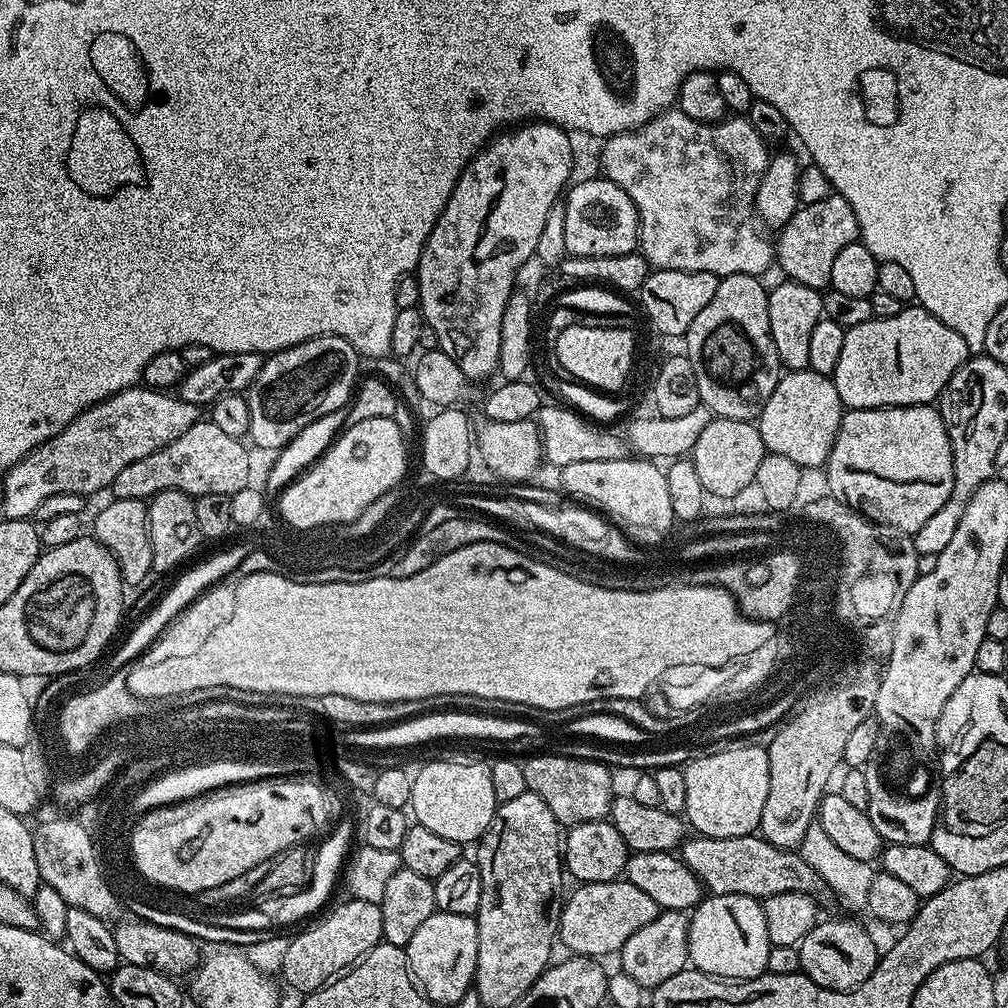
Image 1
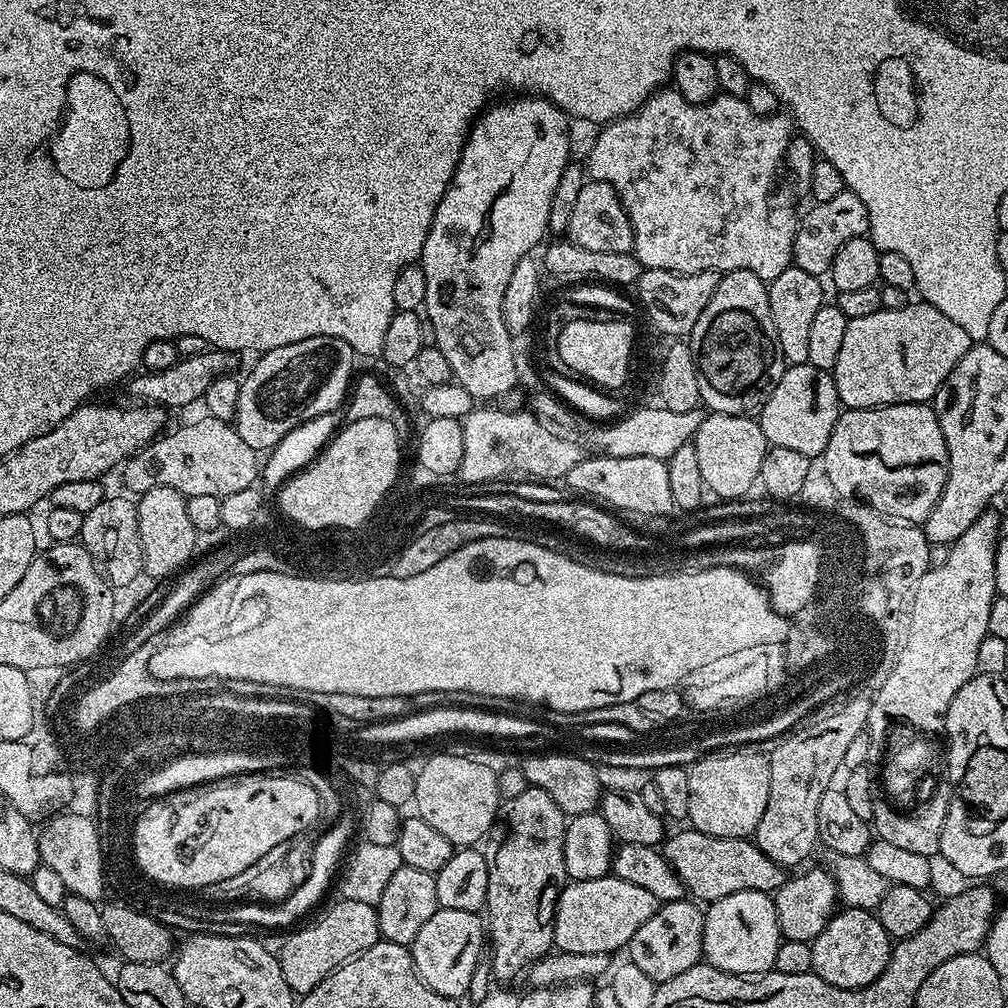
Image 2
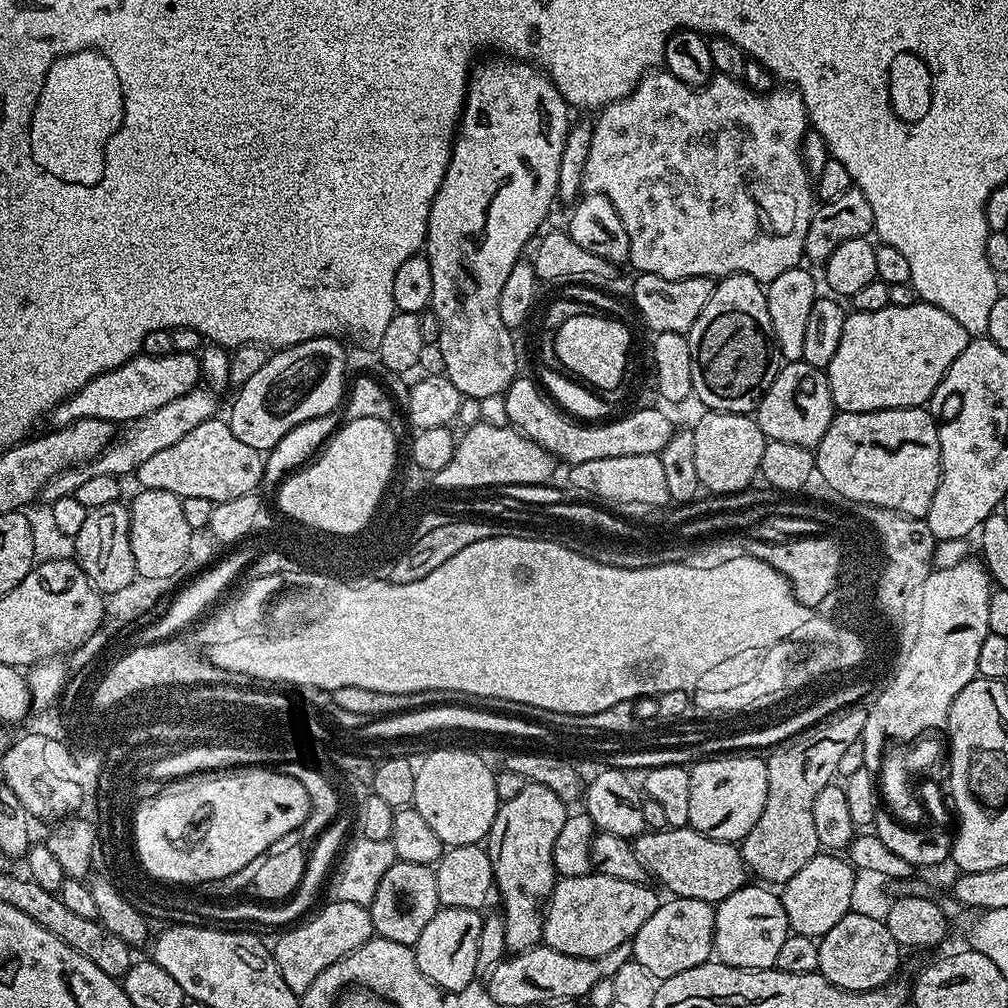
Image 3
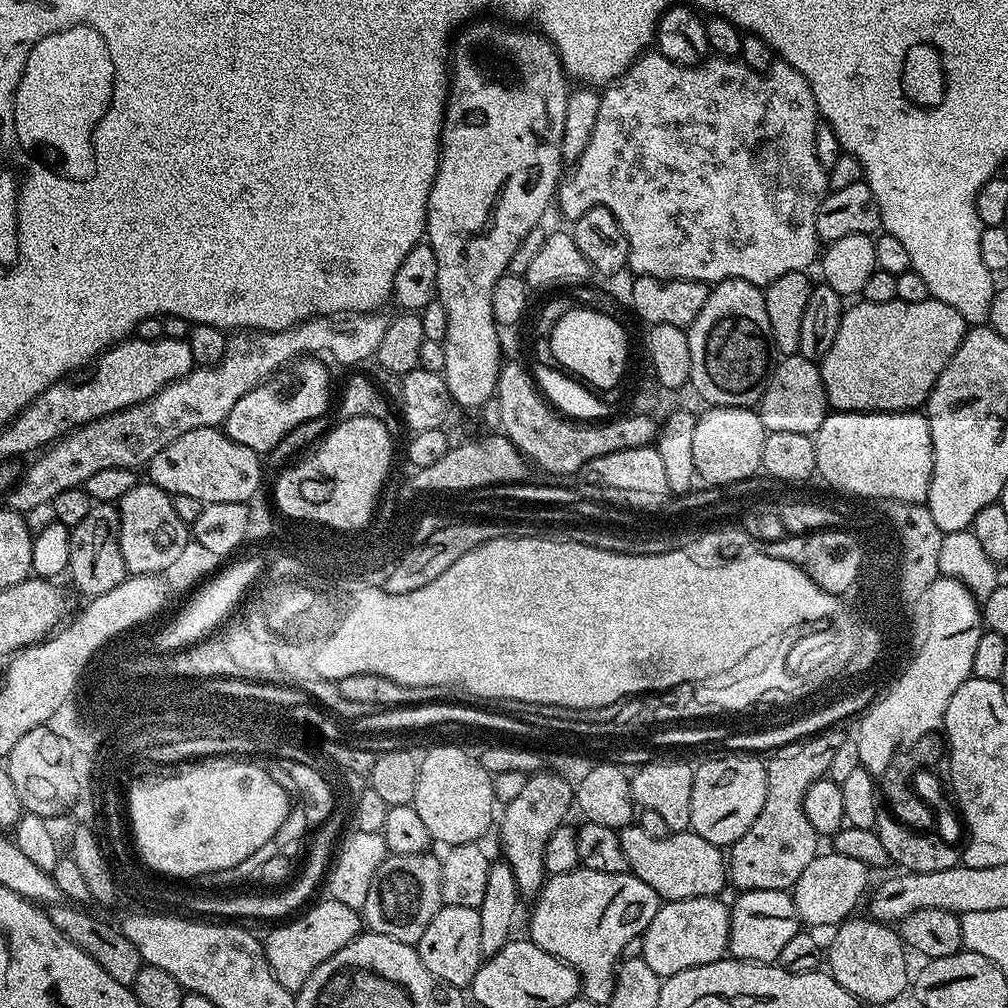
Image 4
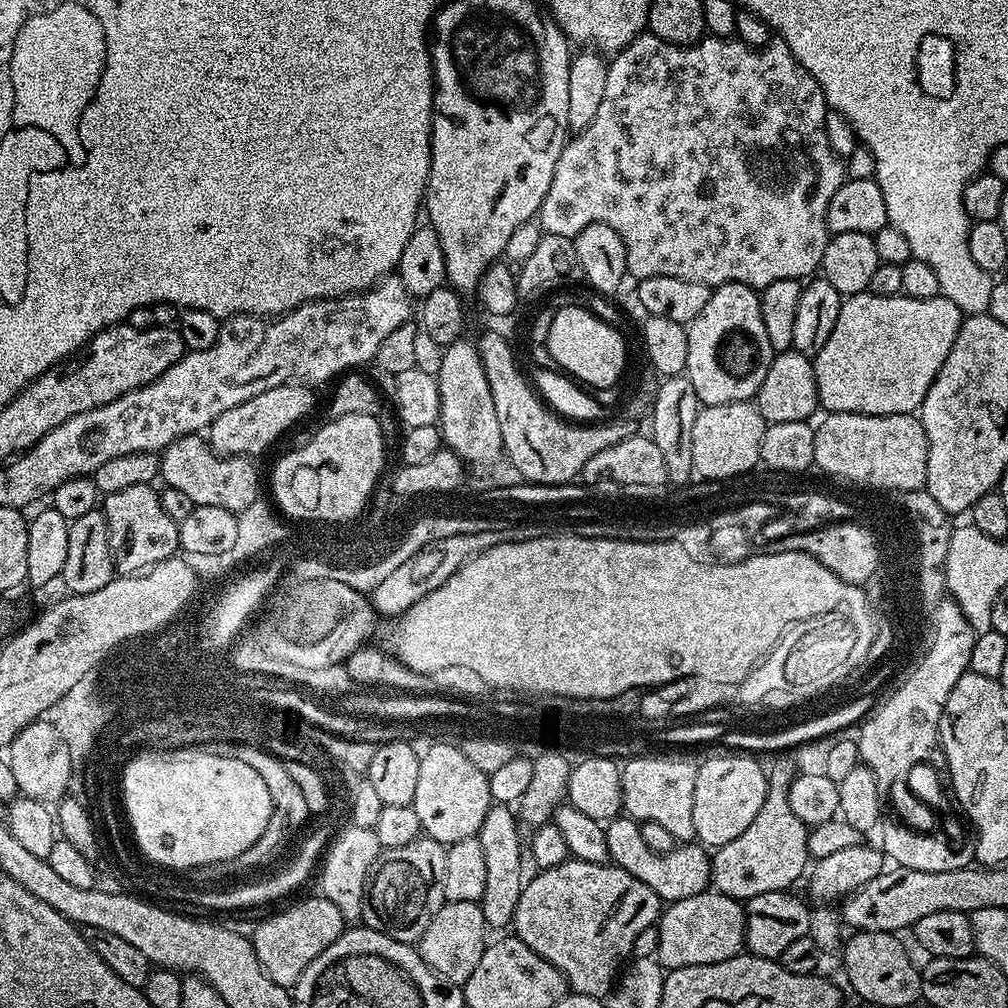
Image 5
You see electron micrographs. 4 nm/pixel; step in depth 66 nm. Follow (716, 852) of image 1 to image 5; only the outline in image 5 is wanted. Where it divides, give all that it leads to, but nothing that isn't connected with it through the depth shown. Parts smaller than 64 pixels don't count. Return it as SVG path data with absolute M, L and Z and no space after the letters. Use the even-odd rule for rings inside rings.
M621 814L615 820L607 821L604 829L608 858L616 867L634 874L638 882L646 882L662 902L694 898L694 894L709 891L712 879L712 862L709 853L699 843L680 842L669 852L655 852L642 842L640 824L627 814Z

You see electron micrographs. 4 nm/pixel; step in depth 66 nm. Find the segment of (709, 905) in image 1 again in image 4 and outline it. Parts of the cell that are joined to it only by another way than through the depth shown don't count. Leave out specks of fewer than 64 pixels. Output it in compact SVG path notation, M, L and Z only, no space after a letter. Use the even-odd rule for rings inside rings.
M754 890L740 892L736 901L731 901L729 953L735 959L749 960L755 964L776 964L782 950L794 934L802 931L800 915L792 901L791 891Z

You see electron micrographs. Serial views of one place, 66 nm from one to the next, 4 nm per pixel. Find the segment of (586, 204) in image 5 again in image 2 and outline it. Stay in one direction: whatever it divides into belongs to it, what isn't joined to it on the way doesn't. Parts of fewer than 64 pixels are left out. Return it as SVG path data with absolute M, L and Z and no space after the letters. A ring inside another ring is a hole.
M672 86L653 92L648 97L648 101L637 112L631 112L629 116L624 116L621 120L613 120L603 125L597 131L600 133L597 134L596 141L592 144L592 153L589 154L588 160L586 159L586 172L592 180L601 180L604 184L610 185L618 194L626 214L630 218L632 252L638 258L641 269L670 270L682 274L698 274L699 272L723 274L734 270L750 270L750 274L754 274L759 280L771 282L774 278L778 278L778 274L782 274L782 270L793 267L792 247L796 237L798 216L797 213L792 213L790 209L778 208L778 206L772 208L770 216L764 216L764 228L768 228L768 240L644 240L644 116L648 116L648 148L652 148L652 152L656 152L656 192L660 192L660 196L664 196L664 204L668 204L668 208L672 208L672 212L676 212L676 216L684 216L684 224L704 224L704 232L736 232L736 228L732 228L732 224L740 224L740 220L736 220L736 216L748 216L748 208L765 208L769 204L766 196L764 196L764 187L772 188L775 186L776 175L779 172L781 175L782 169L785 167L788 144L794 135L793 121L787 115L759 116L751 112L750 106L744 98L723 94L714 97L708 104L691 104L686 102L686 98L682 98L682 94Z

